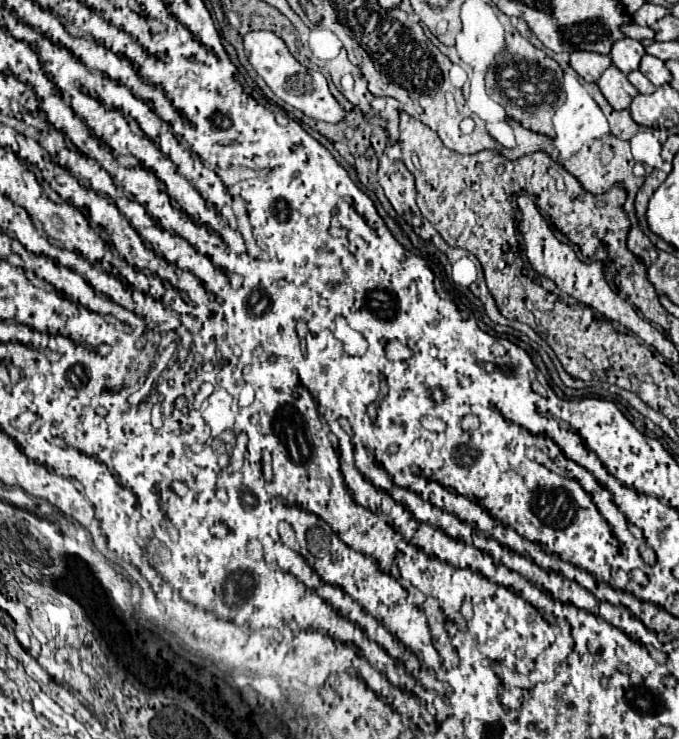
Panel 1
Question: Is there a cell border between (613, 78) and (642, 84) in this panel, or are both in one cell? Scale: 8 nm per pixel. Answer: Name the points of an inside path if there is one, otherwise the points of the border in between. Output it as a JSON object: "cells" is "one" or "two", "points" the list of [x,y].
{"cells":"two","points":[[627,74],[630,83],[632,83],[632,85],[636,87],[636,89],[639,91],[639,94]]}

